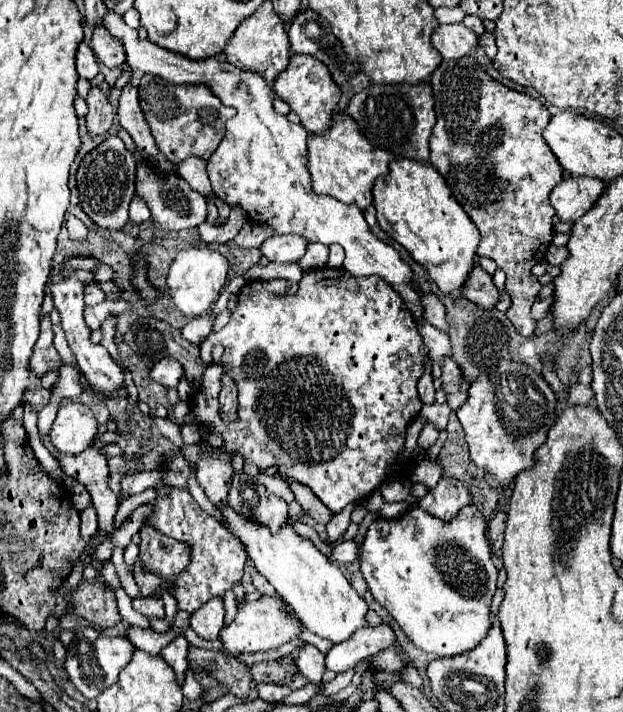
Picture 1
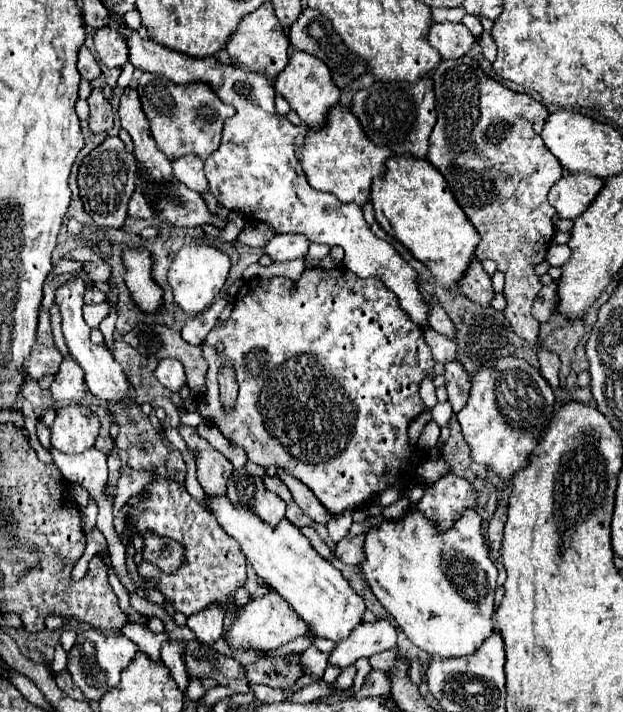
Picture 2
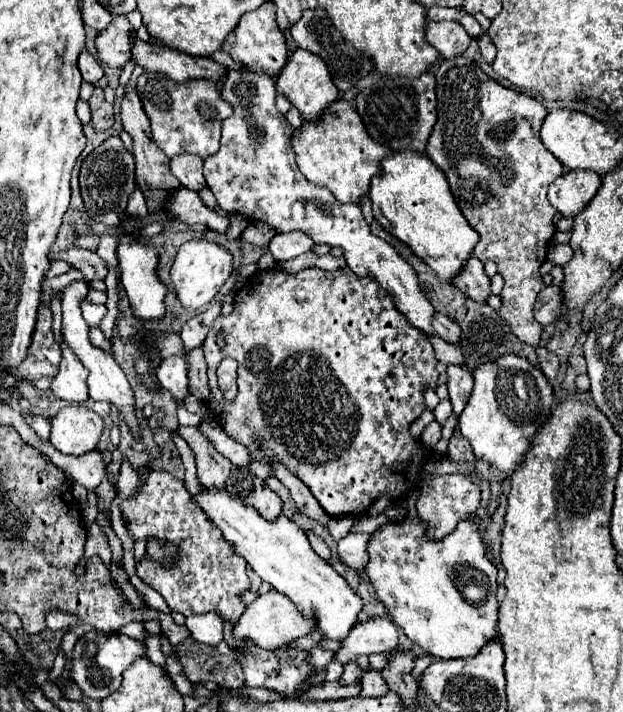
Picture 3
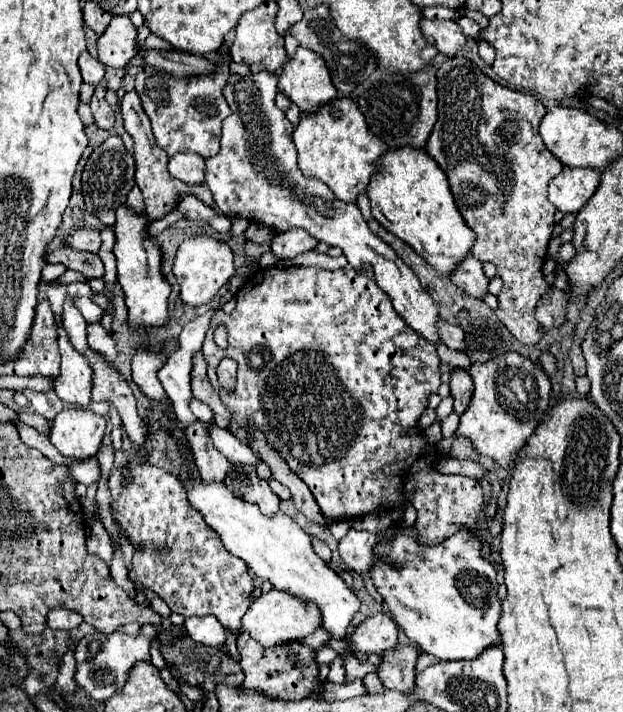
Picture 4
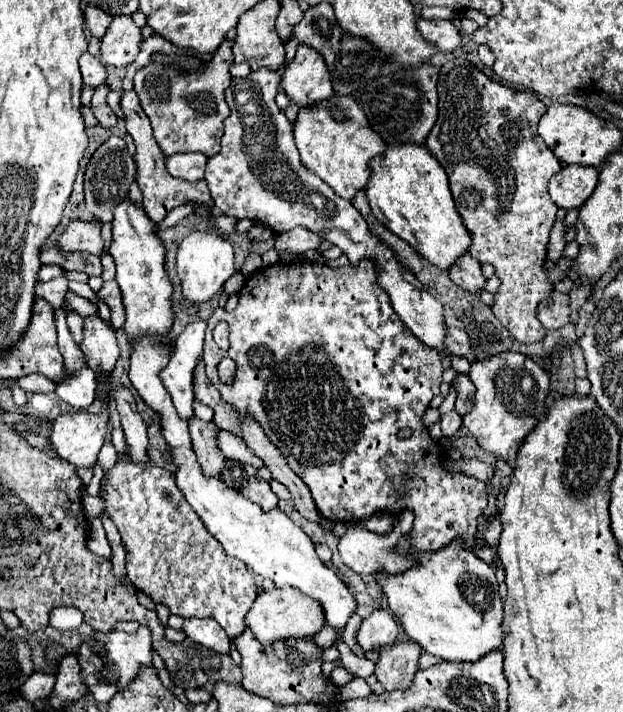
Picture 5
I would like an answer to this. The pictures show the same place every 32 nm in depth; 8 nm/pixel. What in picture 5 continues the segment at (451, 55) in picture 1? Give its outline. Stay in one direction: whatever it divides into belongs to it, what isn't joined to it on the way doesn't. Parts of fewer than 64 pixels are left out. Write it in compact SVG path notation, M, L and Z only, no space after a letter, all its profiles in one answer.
M418 18L420 34L442 52L454 52L462 48L462 34L452 20L426 20Z

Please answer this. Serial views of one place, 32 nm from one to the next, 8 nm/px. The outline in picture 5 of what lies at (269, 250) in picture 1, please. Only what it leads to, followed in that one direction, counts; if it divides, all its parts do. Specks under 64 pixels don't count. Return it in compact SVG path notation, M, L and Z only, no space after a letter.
M296 228L296 230L288 230L284 234L278 234L274 250L278 254L302 254L308 250L316 250L318 244L322 240L316 240L316 234L310 234L310 230L304 228Z

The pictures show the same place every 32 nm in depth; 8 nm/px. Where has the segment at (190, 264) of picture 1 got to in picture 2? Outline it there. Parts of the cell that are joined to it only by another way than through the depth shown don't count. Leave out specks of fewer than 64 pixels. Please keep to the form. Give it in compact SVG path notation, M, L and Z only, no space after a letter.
M208 244L184 246L176 254L176 258L170 266L170 272L168 272L168 284L172 288L174 302L190 316L204 312L210 304L214 304L214 298L222 290L222 286L228 278L228 270L230 270L230 258L224 252L216 250L214 246L208 246Z

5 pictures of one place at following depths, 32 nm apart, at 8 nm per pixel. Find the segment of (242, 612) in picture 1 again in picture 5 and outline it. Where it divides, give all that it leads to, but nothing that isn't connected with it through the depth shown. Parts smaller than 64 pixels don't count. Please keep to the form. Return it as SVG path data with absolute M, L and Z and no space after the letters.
M272 588L270 592L262 592L254 600L250 612L244 618L244 626L254 634L254 638L258 638L264 646L268 646L278 638L314 636L324 626L324 614L320 606L312 602L312 598L304 598L302 594L296 594L296 590Z

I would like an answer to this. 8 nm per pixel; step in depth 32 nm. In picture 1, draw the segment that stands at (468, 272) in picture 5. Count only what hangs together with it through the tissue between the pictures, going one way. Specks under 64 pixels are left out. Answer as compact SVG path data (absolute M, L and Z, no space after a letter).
M474 266L474 272L468 278L468 286L462 290L462 294L470 302L476 302L478 306L488 308L488 310L492 310L500 300L500 292L498 292L492 276L488 272L484 272L480 266Z

